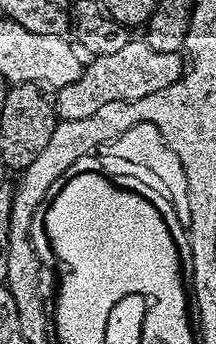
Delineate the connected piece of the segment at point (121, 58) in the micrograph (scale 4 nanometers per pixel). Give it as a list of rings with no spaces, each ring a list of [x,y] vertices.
[[[144,39],[127,40],[119,51],[91,58],[83,66],[80,79],[55,92],[55,114],[59,120],[64,121],[86,119],[100,111],[101,107],[126,104],[170,87],[179,81],[185,69],[185,60],[179,52],[154,51]]]

